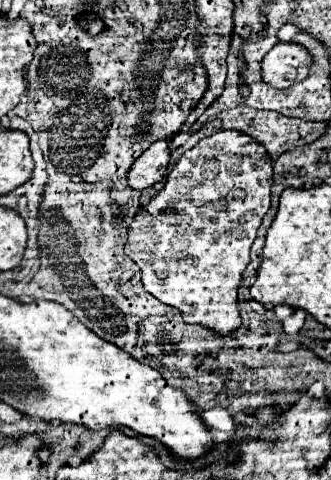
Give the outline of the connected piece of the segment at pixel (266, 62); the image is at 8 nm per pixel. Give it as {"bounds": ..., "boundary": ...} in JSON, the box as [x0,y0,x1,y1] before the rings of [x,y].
{"bounds":[261,42,311,90],"boundary":[[[279,42],[263,58],[261,72],[265,84],[277,90],[285,90],[295,82],[305,80],[309,74],[309,66],[311,54],[305,48],[293,42]]]}

